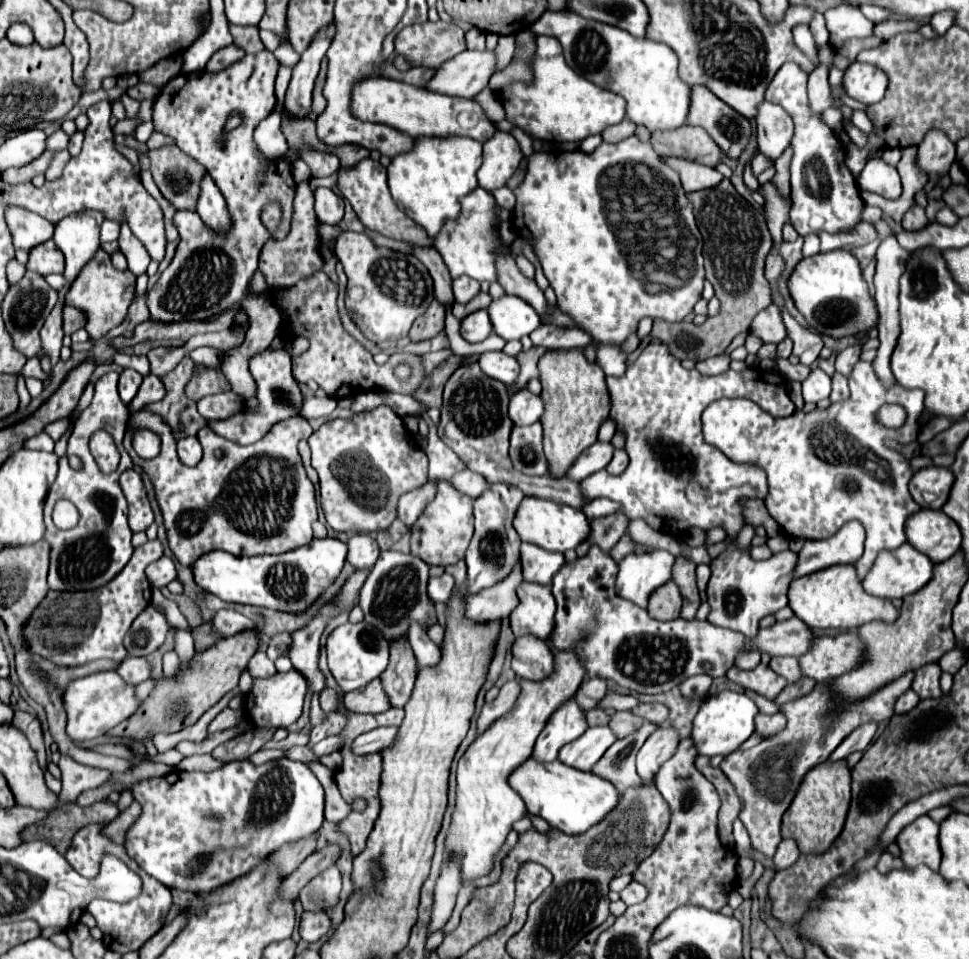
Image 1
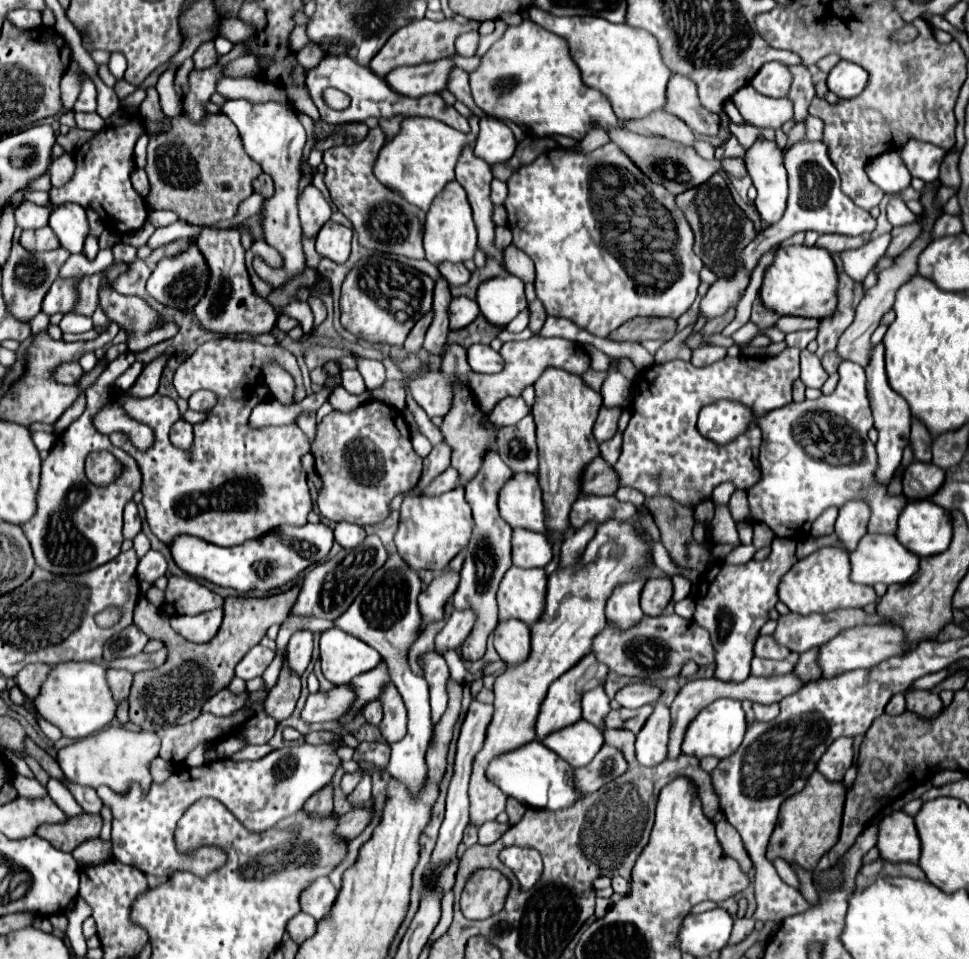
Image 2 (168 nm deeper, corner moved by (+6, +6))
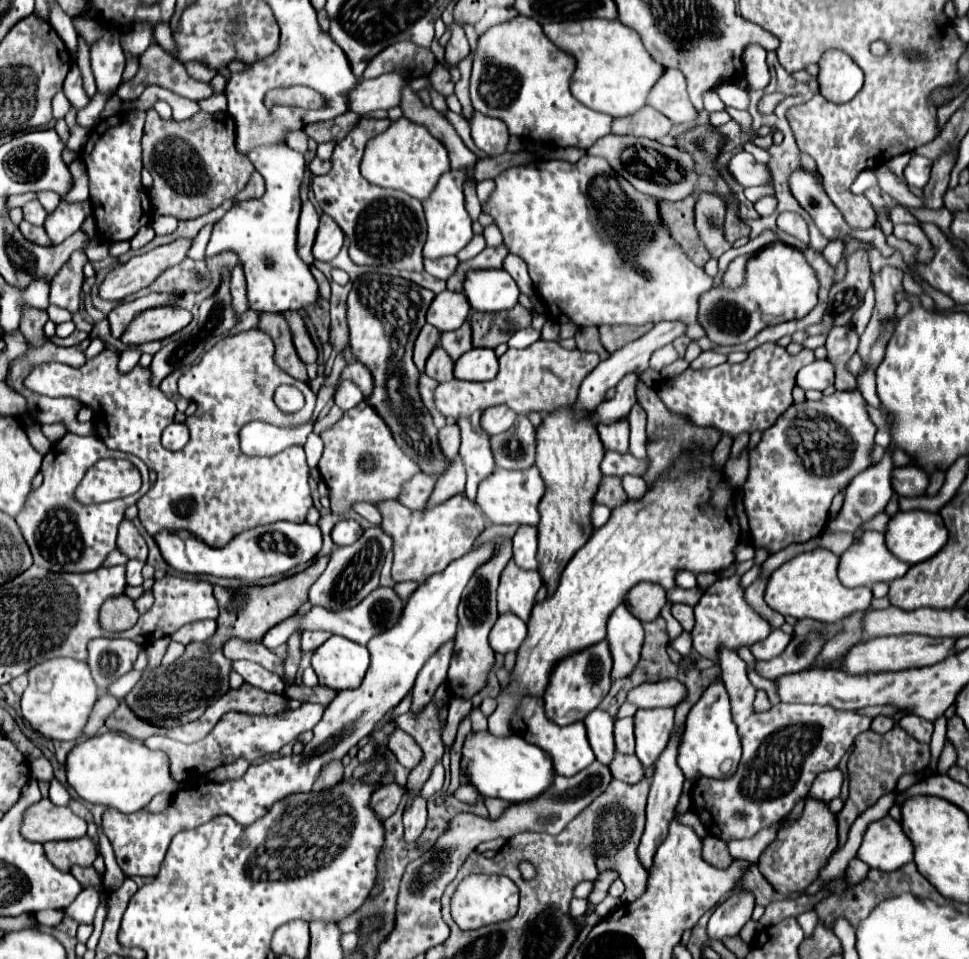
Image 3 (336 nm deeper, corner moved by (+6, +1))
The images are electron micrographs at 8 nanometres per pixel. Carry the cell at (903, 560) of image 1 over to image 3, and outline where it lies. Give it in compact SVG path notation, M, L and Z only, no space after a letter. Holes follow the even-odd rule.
M866 531L860 541L854 541L842 555L840 555L840 569L838 577L842 585L846 587L872 587L874 583L890 583L894 579L904 577L904 573L910 569L908 563L900 561L896 555L890 553L886 547L884 533L880 531Z

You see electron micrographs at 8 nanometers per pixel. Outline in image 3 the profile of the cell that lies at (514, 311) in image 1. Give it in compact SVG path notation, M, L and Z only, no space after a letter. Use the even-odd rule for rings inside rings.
M492 269L488 273L468 273L464 295L474 311L500 313L516 307L520 289L504 269Z

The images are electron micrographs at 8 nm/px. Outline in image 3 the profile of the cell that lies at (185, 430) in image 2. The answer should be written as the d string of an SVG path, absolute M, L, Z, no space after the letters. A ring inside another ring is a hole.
M172 423L164 429L162 433L162 445L170 451L180 451L186 447L190 439L190 433L188 433L188 427L182 425L182 423Z

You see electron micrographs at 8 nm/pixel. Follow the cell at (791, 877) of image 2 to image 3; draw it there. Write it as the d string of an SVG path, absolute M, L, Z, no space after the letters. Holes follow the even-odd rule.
M908 863L908 865L904 865L902 869L892 871L892 873L886 873L886 871L880 871L880 869L870 869L870 873L868 873L868 877L866 877L864 881L860 881L858 885L848 887L844 895L828 895L828 897L824 897L824 899L814 907L814 911L818 913L818 917L820 917L828 927L832 927L832 921L838 919L838 917L846 917L846 919L852 923L852 927L856 927L858 921L862 921L880 901L888 899L888 895L894 897L894 895L900 895L900 893L904 893L904 891L908 891L908 889L910 889L916 897L930 897L930 899L934 899L938 905L948 905L948 903L950 903L950 901L944 901L944 897L942 897L940 893L936 893L936 889L918 873L916 863Z

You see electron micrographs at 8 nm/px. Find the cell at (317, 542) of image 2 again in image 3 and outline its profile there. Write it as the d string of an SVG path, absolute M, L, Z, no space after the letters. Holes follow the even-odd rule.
M272 523L240 533L236 541L224 545L224 549L212 549L204 545L196 535L176 531L176 533L158 533L156 543L162 551L164 561L182 573L192 575L212 575L226 579L242 579L250 585L256 585L260 579L282 579L294 567L310 565L322 549L322 533L318 525L310 523Z

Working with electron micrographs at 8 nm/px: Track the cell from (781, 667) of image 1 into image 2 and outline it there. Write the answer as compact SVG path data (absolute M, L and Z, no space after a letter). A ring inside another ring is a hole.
M768 634L768 636L760 636L760 638L756 640L756 646L754 646L754 654L756 654L758 658L784 660L784 658L790 654L790 650L788 650L788 648L784 648L782 644L776 644L774 636L772 636L772 634Z

